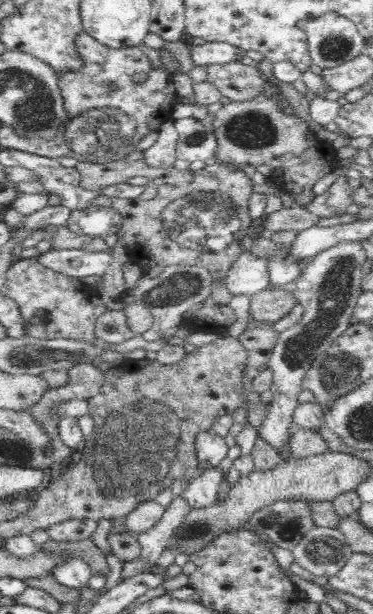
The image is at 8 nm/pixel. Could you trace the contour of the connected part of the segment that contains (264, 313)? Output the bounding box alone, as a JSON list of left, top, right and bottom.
[250,288,298,324]

